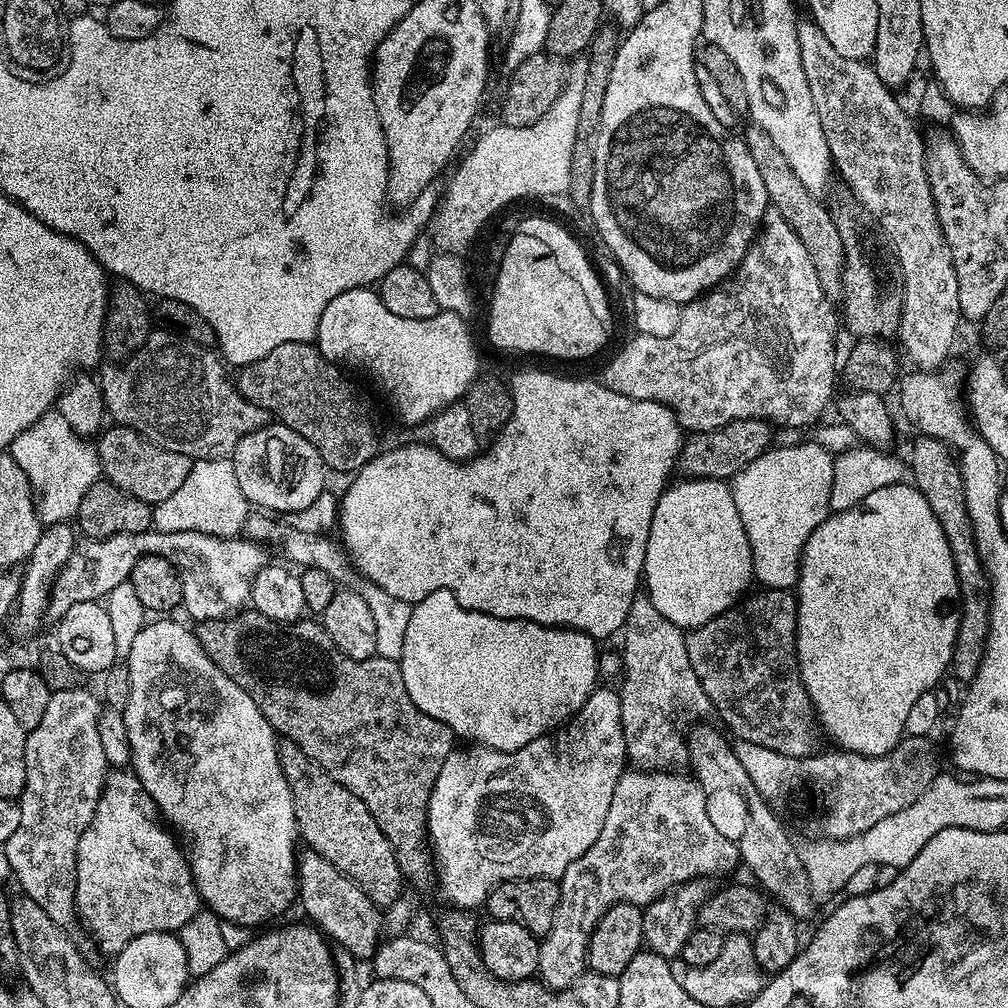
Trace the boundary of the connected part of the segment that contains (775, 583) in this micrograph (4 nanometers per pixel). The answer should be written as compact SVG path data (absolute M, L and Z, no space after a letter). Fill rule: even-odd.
M815 442L788 444L785 448L779 448L779 446L769 448L767 452L762 453L758 458L754 458L754 462L750 462L750 466L746 466L737 476L732 477L730 487L732 489L732 497L734 498L734 506L738 506L738 518L742 518L742 526L746 530L746 538L750 542L752 574L757 585L760 583L760 586L763 586L765 589L795 589L796 582L800 578L800 555L802 550L806 546L810 534L814 534L816 527L830 514L830 492L833 485L834 464L834 456L825 450L822 445L818 445Z

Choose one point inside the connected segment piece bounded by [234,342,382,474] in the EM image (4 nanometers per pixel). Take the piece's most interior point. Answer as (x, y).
(295, 384)

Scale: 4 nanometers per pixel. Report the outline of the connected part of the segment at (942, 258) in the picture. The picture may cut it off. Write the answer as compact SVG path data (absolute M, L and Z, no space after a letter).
M801 17L796 24L796 34L798 36L799 54L802 59L802 70L806 77L806 84L810 89L810 96L813 99L815 110L818 113L818 120L822 125L822 132L826 137L827 148L830 150L832 156L832 163L835 171L840 174L847 186L850 187L851 192L854 194L853 199L867 209L869 213L877 220L879 229L890 238L900 272L902 274L902 290L900 290L901 297L901 311L900 311L900 324L898 330L898 341L906 347L908 355L912 356L915 364L922 370L936 370L939 369L941 364L948 356L950 348L954 344L954 336L958 328L958 324L962 322L960 314L960 303L958 302L958 282L957 275L954 274L952 252L949 250L948 243L945 241L945 236L942 234L940 223L938 222L937 207L934 206L933 191L930 190L929 176L925 170L926 142L922 140L919 130L916 128L915 119L902 112L898 107L898 102L895 93L878 78L878 74L871 63L852 58L843 58L842 54L835 50L834 46L830 46L830 42L826 39L826 34L817 26L815 20L806 17Z

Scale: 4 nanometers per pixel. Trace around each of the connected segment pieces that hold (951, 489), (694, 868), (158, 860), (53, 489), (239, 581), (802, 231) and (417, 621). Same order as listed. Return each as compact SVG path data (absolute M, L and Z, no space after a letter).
M921 435L916 439L920 440L912 444L911 483L920 491L922 498L930 502L930 510L934 510L934 518L938 518L938 526L942 526L942 534L946 534L946 542L950 542L950 554L954 556L954 570L960 587L960 621L952 651L950 672L951 675L954 674L958 679L964 680L963 682L970 682L975 678L986 650L990 630L992 583L984 572L984 563L974 542L970 514L966 514L966 494L962 486L962 474L953 449L943 439L934 436Z
M626 770L620 776L618 786L614 786L614 799L610 802L610 810L606 813L606 823L602 826L602 834L598 834L598 838L594 841L594 846L590 846L590 850L586 850L586 854L582 854L582 858L578 858L574 862L570 862L570 866L566 866L564 875L559 877L559 898L558 907L554 912L554 919L547 935L541 939L539 946L539 970L537 975L541 983L545 987L553 991L565 991L569 989L573 983L587 969L587 956L589 938L598 922L602 918L602 914L610 907L620 904L638 905L641 908L647 907L654 901L664 896L666 892L670 892L673 888L688 884L692 880L705 878L710 880L712 876L720 876L732 871L736 864L740 862L740 851L736 844L730 842L728 838L724 838L722 834L715 829L714 824L710 822L708 813L706 813L705 792L701 786L691 776L676 776L680 774L665 774L663 771L645 772L643 770Z
M112 770L104 780L104 789L92 821L78 842L76 855L76 916L92 931L100 948L109 954L121 952L138 934L179 933L190 918L201 911L202 901L192 877L192 867L177 837L158 819L156 804L135 773Z
M49 410L34 426L16 436L8 451L31 482L37 497L37 512L46 526L71 521L79 513L87 490L102 476L95 447L76 436L58 410Z
M149 530L138 534L114 534L105 540L81 539L75 551L70 554L69 561L62 566L59 575L51 586L48 600L47 619L59 622L70 610L70 606L78 606L78 602L100 602L107 597L120 583L130 580L132 571L143 556L161 556L166 558L180 571L180 577L186 589L186 609L193 616L193 621L222 620L243 609L252 599L252 583L257 572L269 563L265 545L247 538L221 538L202 534L201 532L158 532Z
M749 123L747 127L742 133L742 139L750 158L754 158L754 166L758 166L758 174L762 174L762 186L766 186L769 205L778 214L782 214L794 234L802 238L802 246L806 246L810 262L814 262L814 270L818 270L818 282L822 282L824 297L833 302L839 301L844 290L844 247L842 240L838 238L838 228L832 220L832 212L824 209L825 201L821 197L810 194L810 190L802 186L802 181L798 174L794 174L790 162L786 162L786 154L782 154L782 150L774 146L770 134L766 134L766 130L754 123Z
M438 590L412 605L410 622L406 626L406 638L402 642L402 654L398 663L402 670L402 682L406 682L406 694L410 694L410 702L414 702L414 706L418 706L422 714L430 714L430 718L442 722L451 730L453 737L460 739L461 736L464 739L461 741L471 742L482 748L493 748L499 752L516 752L522 746L534 742L534 738L547 736L561 724L567 724L588 701L590 694L596 691L601 679L597 641L585 632L573 632L571 628L551 628L529 620L507 620L487 616L459 604L455 594L446 590Z

